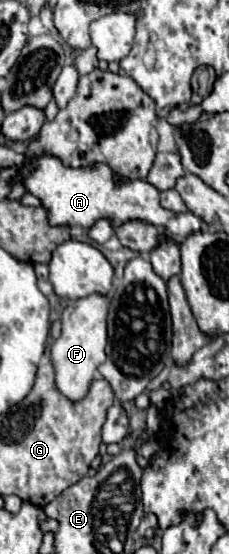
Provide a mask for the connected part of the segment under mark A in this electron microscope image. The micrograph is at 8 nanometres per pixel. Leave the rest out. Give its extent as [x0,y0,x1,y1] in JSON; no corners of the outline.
[22,156,210,242]

